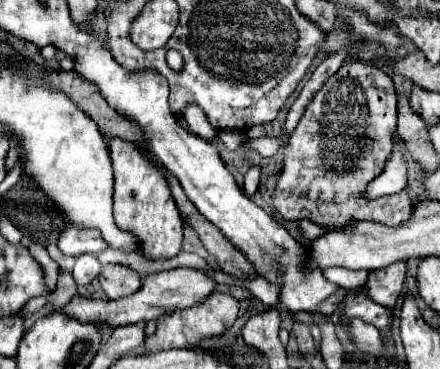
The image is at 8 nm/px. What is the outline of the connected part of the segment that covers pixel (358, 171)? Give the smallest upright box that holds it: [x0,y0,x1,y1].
[274,60,412,226]

